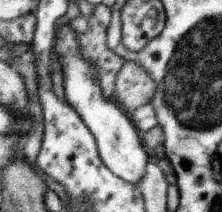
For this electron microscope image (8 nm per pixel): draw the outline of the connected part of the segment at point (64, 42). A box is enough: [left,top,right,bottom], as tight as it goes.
[54,23,148,186]

